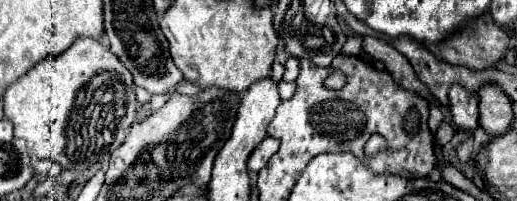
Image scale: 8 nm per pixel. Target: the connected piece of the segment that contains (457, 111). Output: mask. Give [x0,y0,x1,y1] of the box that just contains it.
[449,86,479,134]

